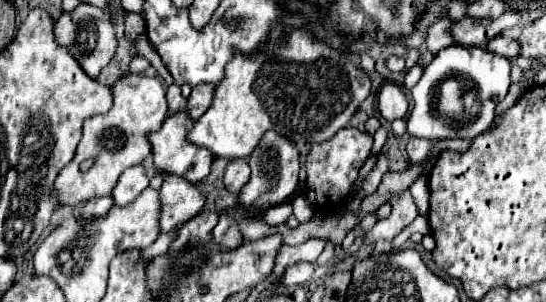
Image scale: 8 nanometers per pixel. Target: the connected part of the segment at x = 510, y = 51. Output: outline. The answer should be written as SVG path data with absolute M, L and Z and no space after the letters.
M498 35L498 37L490 39L490 41L486 43L486 49L492 51L492 53L496 53L496 55L504 55L504 57L508 57L508 59L520 55L520 45L518 45L518 41L516 41L516 39L510 39L510 37L506 37L506 35Z

